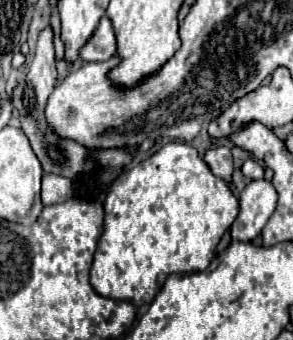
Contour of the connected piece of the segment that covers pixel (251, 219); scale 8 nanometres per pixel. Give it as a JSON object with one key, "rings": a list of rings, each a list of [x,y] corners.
{"rings":[[[263,178],[251,180],[243,188],[239,202],[241,202],[241,212],[231,226],[231,238],[249,242],[261,234],[263,226],[275,212],[277,192],[275,192],[273,184]]]}

